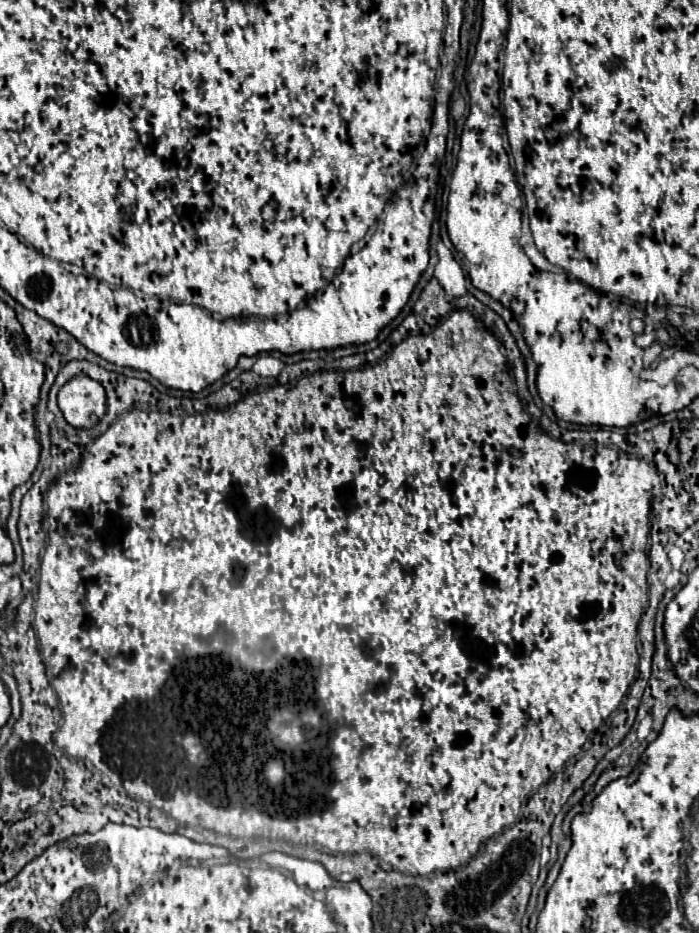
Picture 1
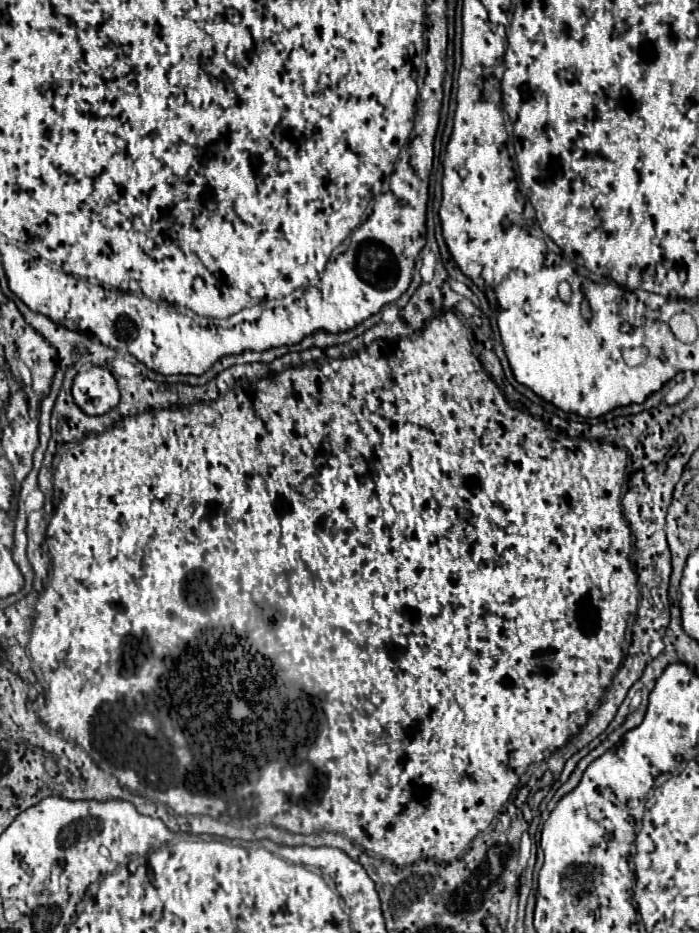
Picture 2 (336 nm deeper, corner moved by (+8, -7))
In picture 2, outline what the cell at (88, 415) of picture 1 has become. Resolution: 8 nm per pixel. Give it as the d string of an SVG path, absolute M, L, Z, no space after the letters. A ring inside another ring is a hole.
M89 366L89 370L81 370L75 376L73 398L85 414L105 414L119 404L117 380L107 368Z

